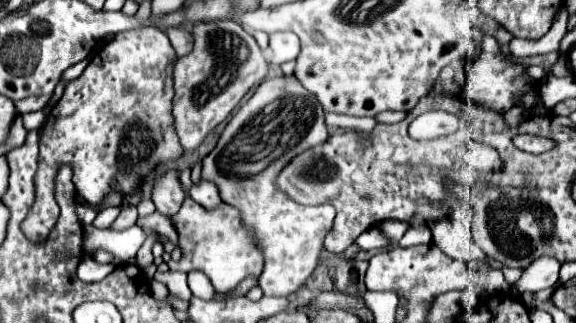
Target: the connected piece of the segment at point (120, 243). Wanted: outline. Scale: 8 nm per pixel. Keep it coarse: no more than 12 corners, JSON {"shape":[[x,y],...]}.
{"shape":[[85,226],[85,254],[105,250],[129,264],[143,242],[139,226]]}

